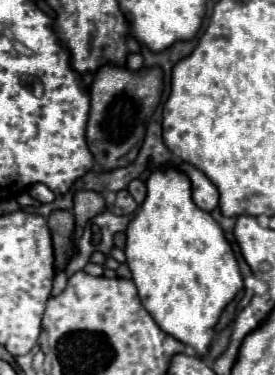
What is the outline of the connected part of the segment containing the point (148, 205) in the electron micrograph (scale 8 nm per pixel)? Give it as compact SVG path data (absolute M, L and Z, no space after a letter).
M156 170L150 174L146 188L148 196L126 230L126 264L132 272L142 306L150 312L156 324L182 344L192 346L198 356L204 356L210 350L214 326L218 324L222 310L234 300L238 290L242 290L242 274L236 256L216 220L192 202L190 180L182 172Z

